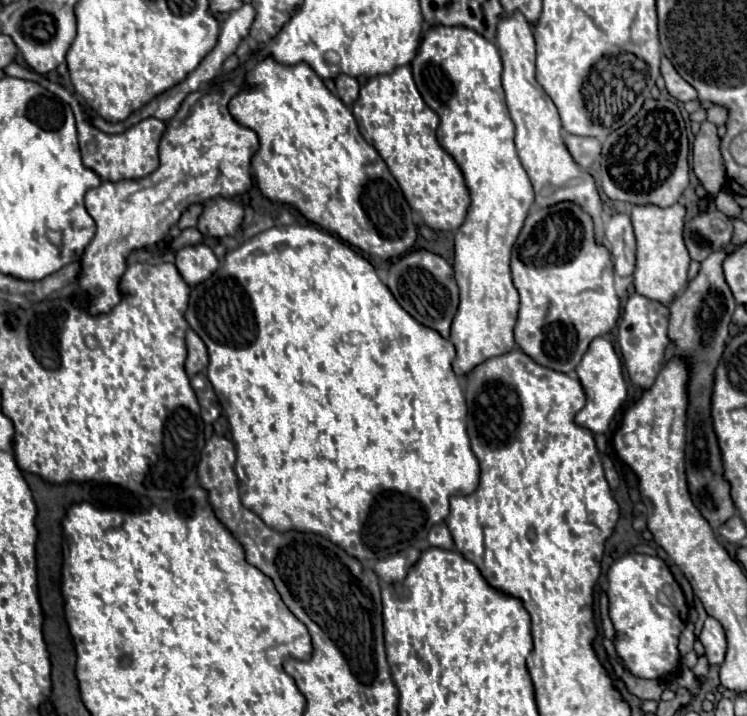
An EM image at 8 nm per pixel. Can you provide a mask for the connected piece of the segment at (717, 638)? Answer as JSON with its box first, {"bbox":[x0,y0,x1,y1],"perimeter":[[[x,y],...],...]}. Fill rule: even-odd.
{"bbox":[699,618,727,666],"perimeter":[[[707,618],[703,624],[703,632],[699,636],[705,656],[709,660],[709,666],[719,666],[725,660],[727,652],[727,640],[725,640],[725,630],[715,618]]]}

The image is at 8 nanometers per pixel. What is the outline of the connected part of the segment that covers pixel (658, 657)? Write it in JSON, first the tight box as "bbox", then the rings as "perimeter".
{"bbox":[609,554,689,678],"perimeter":[[[627,554],[613,562],[609,568],[609,614],[615,626],[615,648],[619,656],[625,660],[625,666],[639,678],[665,678],[667,674],[675,672],[679,662],[677,642],[679,634],[683,632],[689,616],[689,608],[685,602],[685,596],[681,592],[681,586],[669,572],[667,564],[661,558],[645,556],[645,554]]]}

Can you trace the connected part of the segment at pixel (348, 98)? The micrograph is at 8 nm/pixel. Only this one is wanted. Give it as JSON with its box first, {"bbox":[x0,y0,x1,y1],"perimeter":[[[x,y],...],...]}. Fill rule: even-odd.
{"bbox":[335,74,359,108],"perimeter":[[[341,74],[335,78],[335,88],[337,88],[337,96],[351,108],[355,104],[355,100],[359,98],[359,82],[347,74]]]}

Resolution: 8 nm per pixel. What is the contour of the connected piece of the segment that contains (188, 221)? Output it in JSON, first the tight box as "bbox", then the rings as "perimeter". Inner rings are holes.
{"bbox":[181,204,203,228],"perimeter":[[[193,204],[191,208],[187,208],[185,212],[183,212],[183,216],[181,216],[181,228],[187,228],[187,226],[195,226],[197,224],[197,218],[199,218],[199,214],[203,212],[203,206],[201,204]]]}

